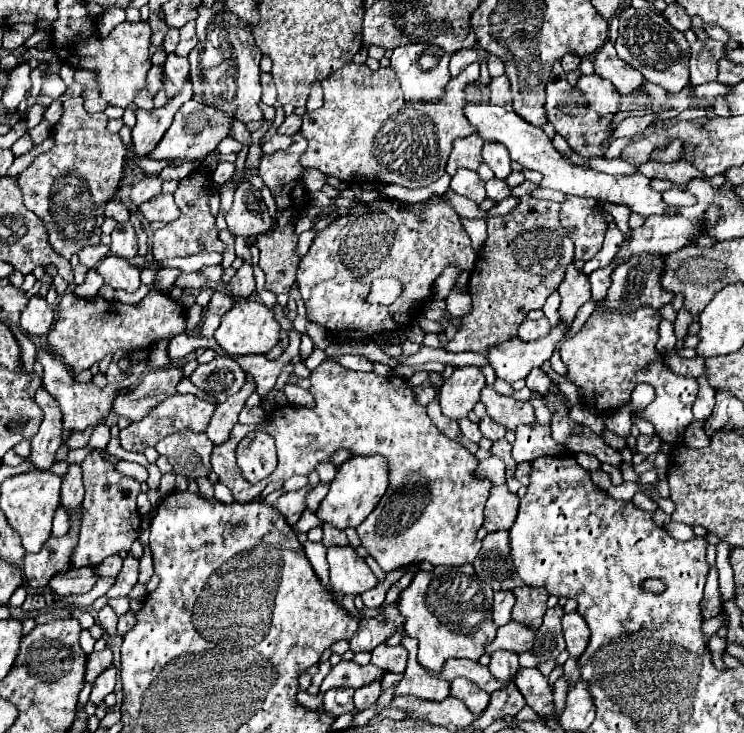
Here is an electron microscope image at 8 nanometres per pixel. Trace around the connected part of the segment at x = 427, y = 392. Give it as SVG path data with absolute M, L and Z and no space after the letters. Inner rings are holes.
M418 387L414 390L414 394L418 403L424 406L436 398L436 391L433 387Z

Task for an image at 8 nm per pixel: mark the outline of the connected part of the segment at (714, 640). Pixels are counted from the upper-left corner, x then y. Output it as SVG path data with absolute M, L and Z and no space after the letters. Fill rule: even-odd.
M716 633L710 638L708 642L708 648L712 653L712 659L714 665L718 667L718 669L727 669L726 665L722 660L722 653L726 650L727 640L723 640Z

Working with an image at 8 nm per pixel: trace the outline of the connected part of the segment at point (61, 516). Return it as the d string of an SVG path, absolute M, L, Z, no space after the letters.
M58 507L56 509L56 515L54 515L54 527L52 527L52 535L60 537L60 535L66 535L68 533L68 513Z

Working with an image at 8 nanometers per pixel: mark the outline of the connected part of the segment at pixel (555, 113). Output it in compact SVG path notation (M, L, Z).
M560 61L554 63L552 73L550 73L550 81L546 85L546 117L554 125L556 133L560 133L578 155L582 155L582 157L590 157L590 155L604 157L604 153L600 151L600 141L612 131L610 129L612 115L606 115L600 119L598 113L586 113L584 95L578 87L568 85L566 73L560 67Z

